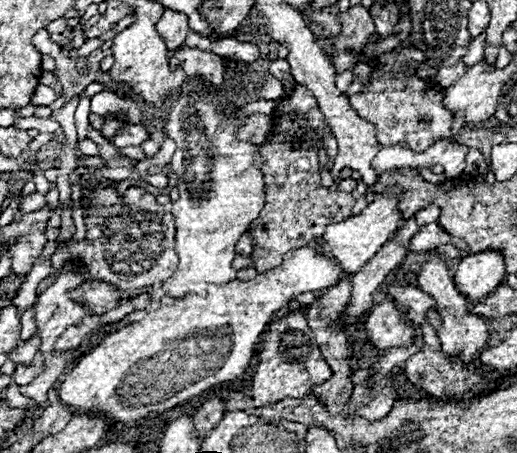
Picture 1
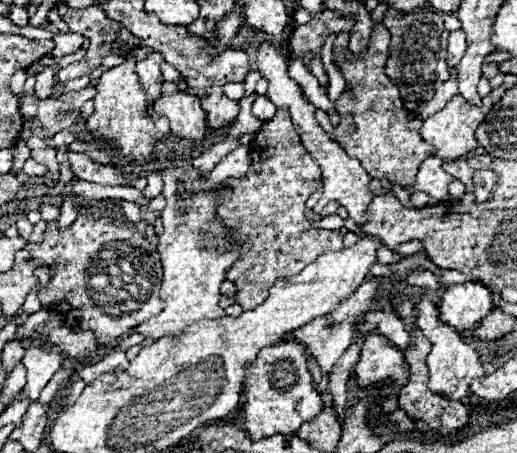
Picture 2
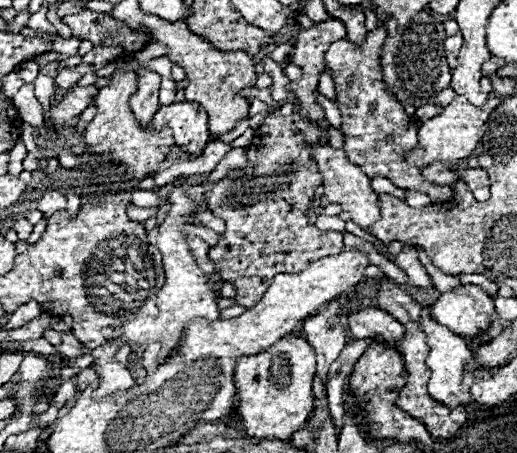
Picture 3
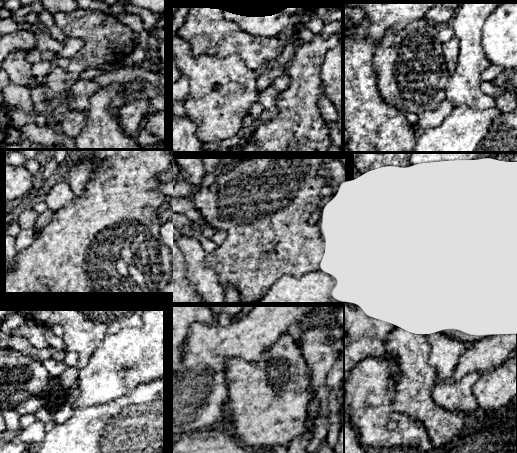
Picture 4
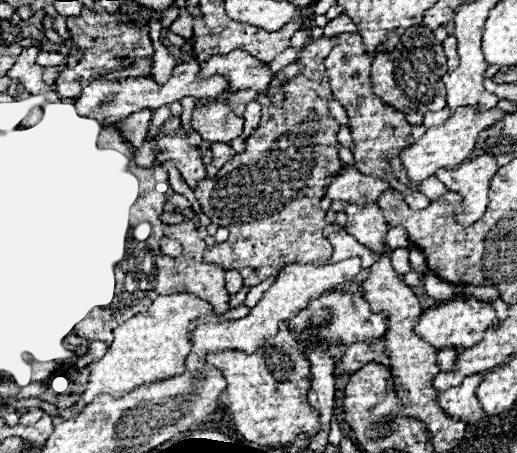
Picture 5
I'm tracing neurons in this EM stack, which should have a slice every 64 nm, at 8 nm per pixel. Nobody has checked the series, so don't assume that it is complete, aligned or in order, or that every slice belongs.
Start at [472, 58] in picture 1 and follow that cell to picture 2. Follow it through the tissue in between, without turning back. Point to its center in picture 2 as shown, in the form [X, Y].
[444, 95]

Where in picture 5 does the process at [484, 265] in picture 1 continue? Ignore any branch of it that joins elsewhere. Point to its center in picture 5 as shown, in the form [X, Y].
[462, 323]

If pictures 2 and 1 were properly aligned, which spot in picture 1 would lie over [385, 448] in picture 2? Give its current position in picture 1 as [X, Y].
[391, 418]

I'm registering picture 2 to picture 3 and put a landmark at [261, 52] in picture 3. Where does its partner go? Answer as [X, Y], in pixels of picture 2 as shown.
[261, 52]

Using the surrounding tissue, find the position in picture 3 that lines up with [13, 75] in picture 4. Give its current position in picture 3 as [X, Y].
[22, 78]

